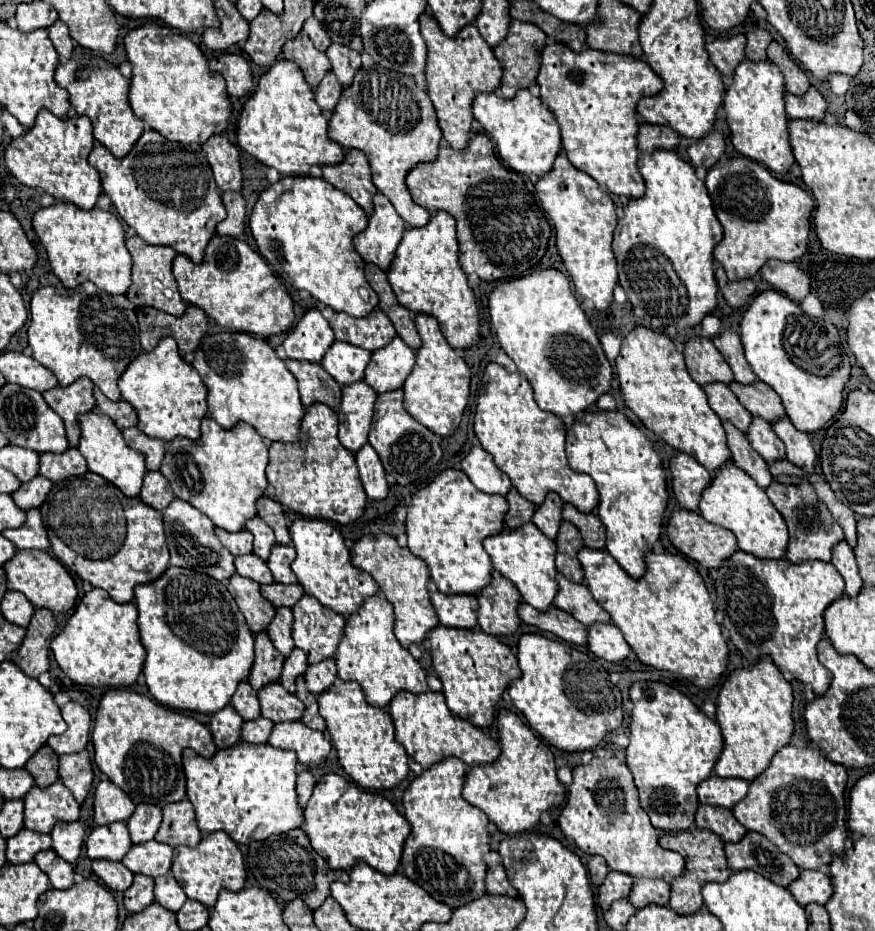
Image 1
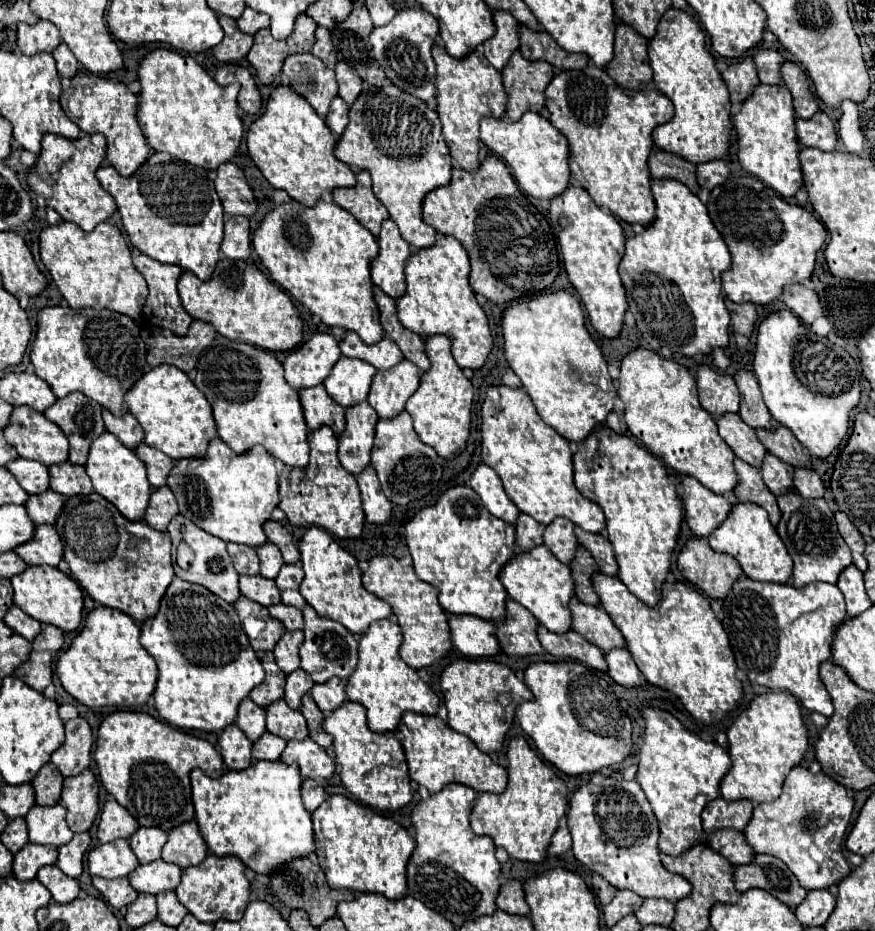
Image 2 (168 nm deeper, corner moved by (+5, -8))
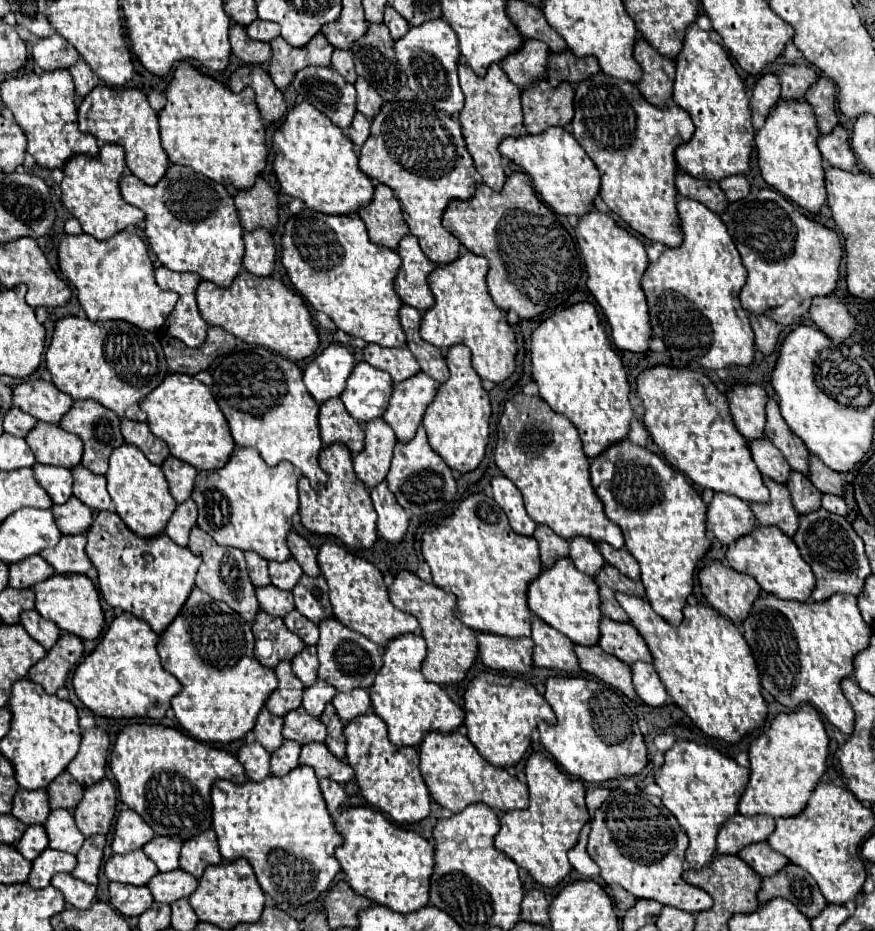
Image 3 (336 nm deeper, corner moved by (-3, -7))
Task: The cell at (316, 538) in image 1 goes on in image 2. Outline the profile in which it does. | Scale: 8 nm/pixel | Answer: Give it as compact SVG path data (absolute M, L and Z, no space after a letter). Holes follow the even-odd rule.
M311 527L299 543L301 565L305 579L301 583L301 595L321 615L345 625L351 633L363 635L371 623L389 619L393 615L389 603L373 597L361 583L361 569L357 559L335 543L335 539L321 527Z

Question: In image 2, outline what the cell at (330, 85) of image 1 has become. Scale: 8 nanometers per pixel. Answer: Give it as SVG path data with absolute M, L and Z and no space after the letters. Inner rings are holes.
M341 97L333 99L331 109L329 109L329 115L325 117L325 123L327 123L327 127L329 127L337 137L343 135L347 123L349 123L349 107L347 107L347 103L345 103Z

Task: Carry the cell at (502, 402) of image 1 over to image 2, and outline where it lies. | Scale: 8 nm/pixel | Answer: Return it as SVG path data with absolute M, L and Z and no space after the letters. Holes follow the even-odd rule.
M491 387L481 413L481 459L501 477L509 499L521 513L531 515L543 525L549 525L555 517L565 517L583 531L603 533L605 515L601 507L585 499L573 483L573 451L569 441L543 423L523 389Z

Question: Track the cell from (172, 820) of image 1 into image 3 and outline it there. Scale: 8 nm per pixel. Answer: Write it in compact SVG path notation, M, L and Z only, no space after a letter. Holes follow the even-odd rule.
M205 830L197 838L189 838L181 846L181 858L179 866L193 874L195 878L201 878L203 870L211 864L219 864L223 858L217 848L217 836L213 830Z

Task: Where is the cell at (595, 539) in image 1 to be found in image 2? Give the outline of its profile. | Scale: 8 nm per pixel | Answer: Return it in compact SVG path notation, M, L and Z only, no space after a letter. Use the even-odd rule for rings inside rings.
M575 527L575 535L579 539L579 543L591 551L591 555L597 559L597 565L601 567L601 573L617 577L619 567L615 561L615 553L613 553L613 545L609 545L609 539L605 535L593 535L587 531L581 531L579 527Z

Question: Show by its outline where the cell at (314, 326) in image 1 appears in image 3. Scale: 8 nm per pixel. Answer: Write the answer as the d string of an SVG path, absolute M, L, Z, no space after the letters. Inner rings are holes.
M329 344L303 368L303 382L309 394L321 404L343 392L353 366L355 358L345 346Z

